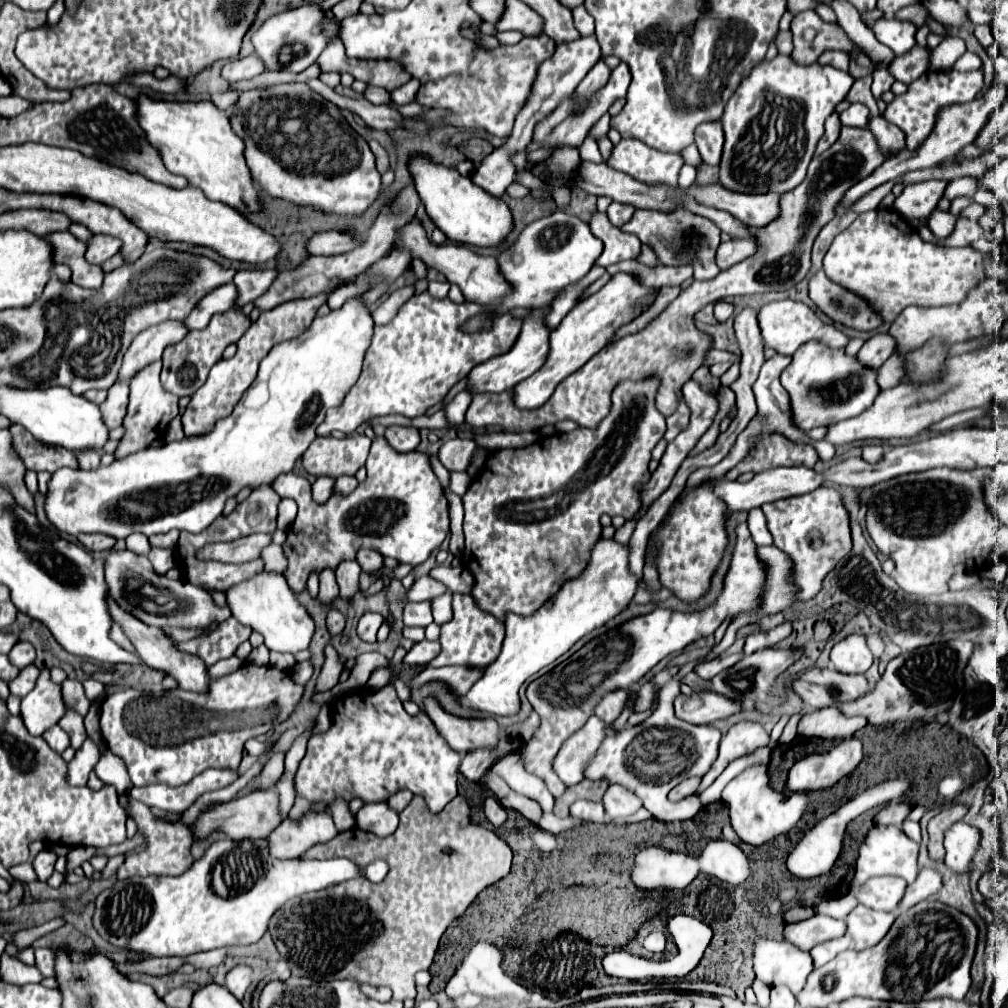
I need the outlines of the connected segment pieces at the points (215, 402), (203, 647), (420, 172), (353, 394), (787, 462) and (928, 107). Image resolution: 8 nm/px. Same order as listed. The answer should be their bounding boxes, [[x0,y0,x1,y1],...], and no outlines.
[[182,295,326,435],[176,617,252,667],[410,159,514,247],[316,291,522,435],[726,435,818,479],[884,69,984,149]]

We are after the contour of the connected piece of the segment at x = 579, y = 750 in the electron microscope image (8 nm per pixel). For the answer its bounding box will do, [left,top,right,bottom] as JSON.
[554,715,606,785]

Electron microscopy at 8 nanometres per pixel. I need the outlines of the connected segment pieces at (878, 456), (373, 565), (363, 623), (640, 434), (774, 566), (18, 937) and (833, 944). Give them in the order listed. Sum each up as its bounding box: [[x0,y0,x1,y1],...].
[[862,445,884,463],[356,549,382,573],[356,613,384,643],[462,377,666,621],[724,545,796,647],[12,919,64,947],[810,935,852,967]]

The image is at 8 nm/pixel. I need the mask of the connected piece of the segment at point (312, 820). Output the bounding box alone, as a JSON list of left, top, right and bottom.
[268,811,338,859]

